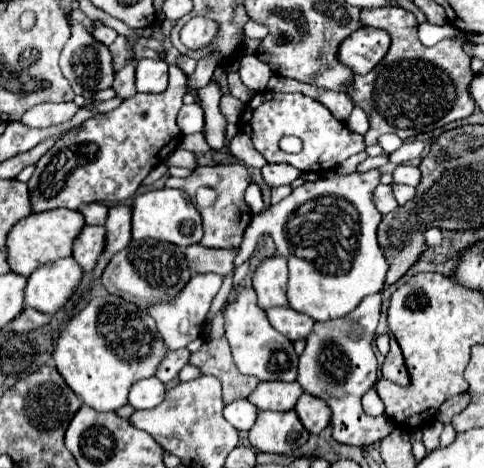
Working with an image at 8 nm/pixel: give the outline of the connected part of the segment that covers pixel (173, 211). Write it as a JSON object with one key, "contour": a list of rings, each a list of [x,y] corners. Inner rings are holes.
{"contour":[[[173,188],[149,190],[145,194],[139,194],[133,202],[133,238],[135,240],[157,238],[177,246],[197,244],[203,238],[201,214],[183,190],[173,190]]]}

